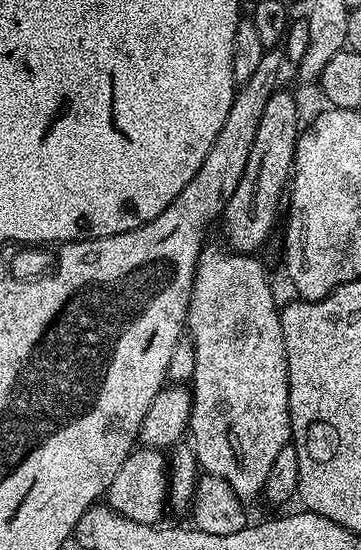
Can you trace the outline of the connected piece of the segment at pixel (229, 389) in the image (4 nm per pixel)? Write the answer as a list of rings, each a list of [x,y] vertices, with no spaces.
[[[208,243],[199,255],[187,307],[185,328],[195,351],[193,378],[189,381],[193,389],[189,436],[200,469],[208,476],[225,478],[243,501],[251,502],[262,493],[277,450],[292,443],[287,351],[279,321],[281,308],[275,305],[262,262],[254,255],[232,252],[219,244]]]

